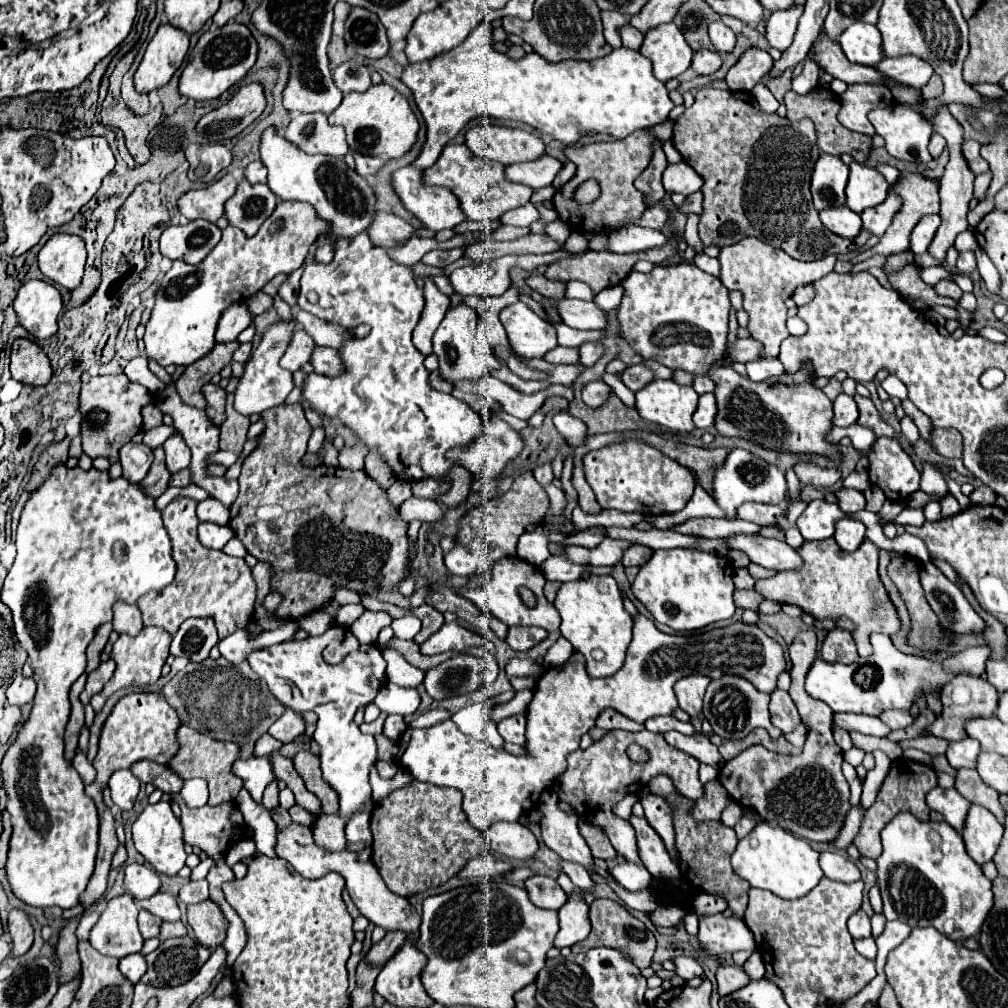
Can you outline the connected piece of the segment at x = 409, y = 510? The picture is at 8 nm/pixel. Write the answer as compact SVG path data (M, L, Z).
M411 497L411 499L407 499L399 507L399 515L407 523L411 523L413 519L421 519L421 521L429 521L429 523L443 519L441 507L433 499L423 499L423 497Z

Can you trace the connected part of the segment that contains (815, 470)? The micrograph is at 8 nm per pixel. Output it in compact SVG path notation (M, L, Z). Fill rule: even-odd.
M799 461L795 465L795 473L799 477L799 481L803 485L819 485L819 487L827 487L833 485L841 479L841 471L839 469L823 469L811 461Z

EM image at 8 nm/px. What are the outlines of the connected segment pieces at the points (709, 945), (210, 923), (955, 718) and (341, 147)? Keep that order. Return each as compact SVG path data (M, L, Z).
M723 913L699 917L697 939L705 955L711 957L723 953L735 953L741 949L749 951L755 949L755 939L751 929L747 929L747 925L741 919L725 917Z
M201 901L187 907L187 919L189 927L195 931L199 943L203 943L209 949L219 947L223 941L223 933L227 931L227 921L223 919L221 909L213 901Z
M959 675L953 681L949 681L941 689L941 713L939 717L927 727L927 733L933 737L941 737L947 741L961 741L967 737L965 733L965 721L971 717L991 717L997 709L997 699L999 693L993 689L993 685L981 677L969 677L969 675Z
M323 113L295 115L285 129L285 139L303 149L305 153L323 153L333 157L345 157L349 145L345 141L345 129L329 125Z

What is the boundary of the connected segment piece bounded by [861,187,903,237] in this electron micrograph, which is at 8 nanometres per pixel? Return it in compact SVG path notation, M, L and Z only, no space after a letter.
M891 187L889 189L889 195L887 195L887 201L883 201L883 205L877 205L873 209L865 209L861 213L861 219L863 219L863 227L869 229L873 235L881 237L887 227L891 225L895 213L901 209L903 201L899 197L899 193L895 193L895 189Z

